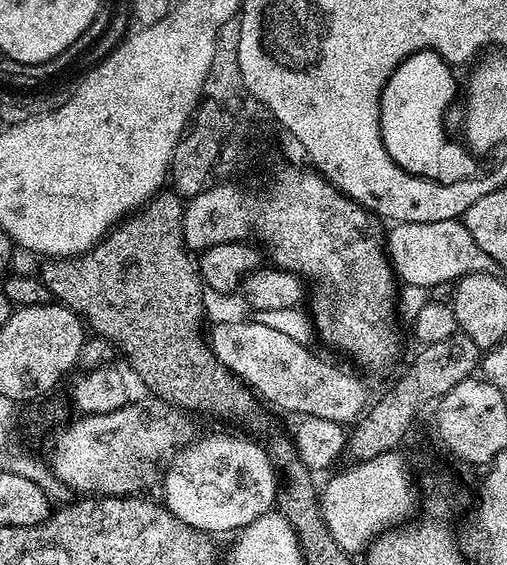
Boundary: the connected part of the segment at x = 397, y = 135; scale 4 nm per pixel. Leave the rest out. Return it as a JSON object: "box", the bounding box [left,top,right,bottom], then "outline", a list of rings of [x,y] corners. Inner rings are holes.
{"box":[380,51,478,185],"outline":[[[418,51],[396,67],[380,96],[380,129],[387,152],[400,168],[412,176],[420,176],[444,185],[473,179],[478,172],[473,153],[460,142],[458,144],[446,140],[444,134],[444,116],[456,94],[456,80],[452,72],[453,67],[436,52]]]}

